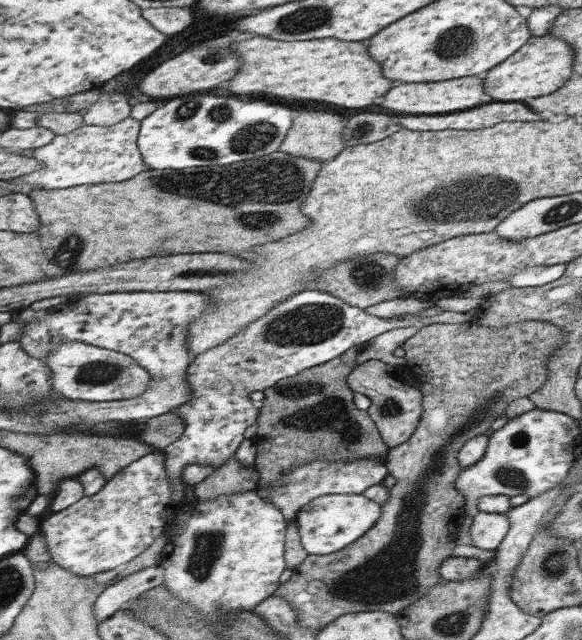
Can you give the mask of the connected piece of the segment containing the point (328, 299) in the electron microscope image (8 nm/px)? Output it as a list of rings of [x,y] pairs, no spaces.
[[[305,289],[269,309],[227,342],[197,355],[187,367],[191,401],[169,411],[186,421],[185,434],[162,451],[166,457],[170,495],[178,502],[189,497],[187,491],[193,489],[183,480],[183,467],[199,463],[217,469],[238,452],[245,442],[246,431],[256,422],[260,411],[251,403],[251,392],[263,391],[280,379],[293,378],[310,367],[331,362],[351,347],[369,342],[381,333],[413,326],[421,318],[429,319],[443,311],[435,305],[415,317],[410,314],[403,319],[383,319],[328,292]]]

